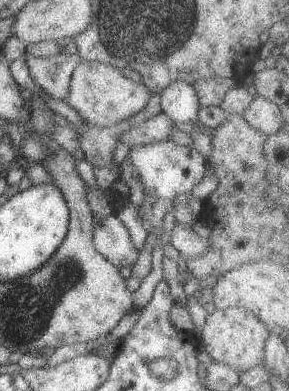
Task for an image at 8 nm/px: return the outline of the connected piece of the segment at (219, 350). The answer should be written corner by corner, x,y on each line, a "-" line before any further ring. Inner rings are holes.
243,308
215,310
206,317
201,344
214,362
224,363
239,373
264,361
265,342
271,332
250,311

